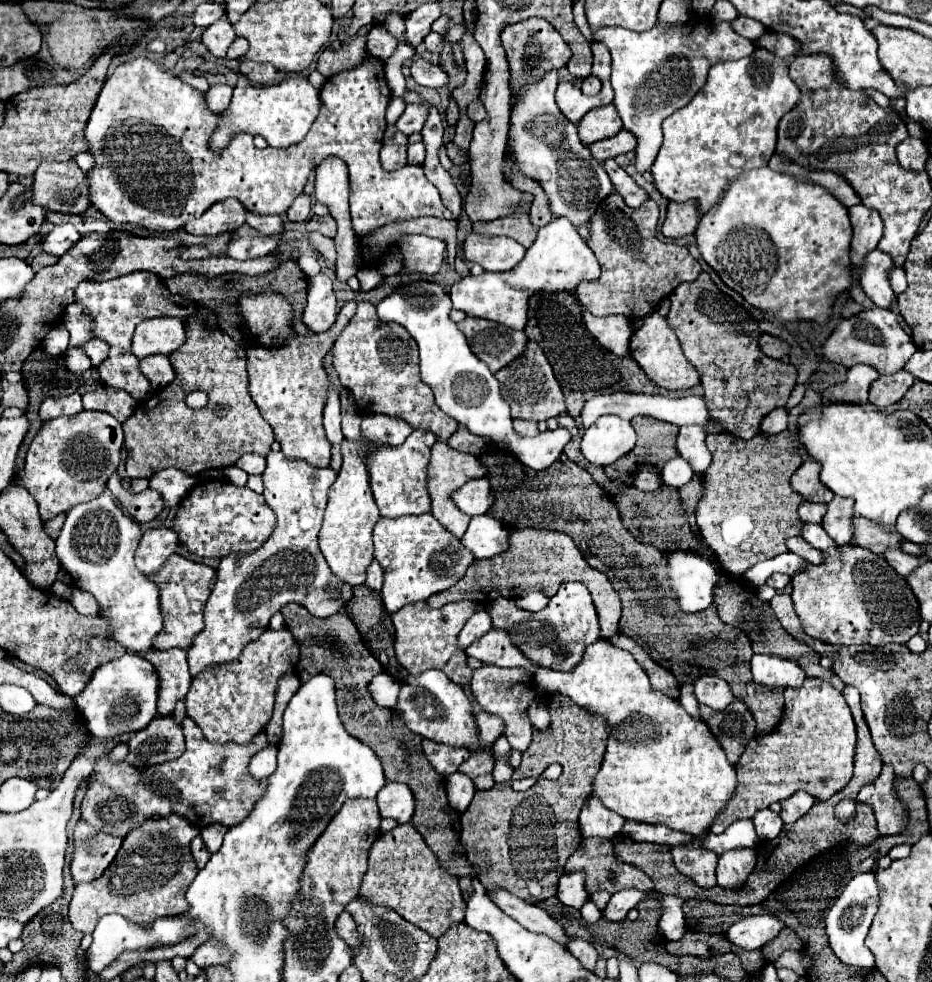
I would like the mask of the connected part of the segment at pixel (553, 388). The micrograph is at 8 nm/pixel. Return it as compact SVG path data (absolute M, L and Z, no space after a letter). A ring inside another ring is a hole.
M529 340L527 348L523 350L521 356L517 356L517 360L513 360L511 364L503 366L497 374L499 386L501 386L501 394L507 400L507 404L511 406L511 418L513 420L547 420L551 416L557 416L559 420L559 428L565 428L571 432L571 436L577 434L577 424L575 420L565 412L565 400L563 400L563 392L559 388L559 382L555 380L553 368L549 364L549 360L545 358L543 350ZM563 412L563 414L561 414Z

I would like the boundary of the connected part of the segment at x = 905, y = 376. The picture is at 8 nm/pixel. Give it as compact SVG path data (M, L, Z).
M897 372L895 376L881 376L869 386L869 402L879 410L899 402L905 392L913 386L913 376L909 372Z

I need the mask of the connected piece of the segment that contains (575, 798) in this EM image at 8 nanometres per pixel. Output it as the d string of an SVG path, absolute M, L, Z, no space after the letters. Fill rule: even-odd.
M543 694L541 700L547 700L545 706L549 708L551 724L545 730L533 728L533 742L531 748L523 754L523 762L519 768L513 770L513 776L509 782L495 784L487 792L475 792L475 798L467 812L461 814L461 842L467 848L467 860L479 868L477 878L487 888L487 892L493 890L507 890L521 898L527 904L539 904L551 896L555 896L555 886L559 876L565 872L567 858L575 852L575 848L581 842L581 830L579 830L579 812L587 798L591 796L591 784L601 768L601 760L607 746L607 720L603 716L591 714L589 710L573 704L563 694ZM549 764L561 764L563 774L555 780L543 778L545 768ZM523 778L535 778L535 784L527 792L515 792L511 788L511 782L523 780Z

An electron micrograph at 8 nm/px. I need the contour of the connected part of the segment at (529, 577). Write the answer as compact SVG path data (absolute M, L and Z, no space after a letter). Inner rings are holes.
M513 530L511 534L511 548L495 558L477 560L459 584L449 588L447 592L439 592L427 600L431 608L441 608L447 602L461 602L471 600L479 602L483 606L491 604L497 598L519 598L525 592L543 592L547 598L553 598L561 584L565 582L581 582L589 588L593 596L593 604L597 608L599 624L601 624L601 638L611 638L615 632L619 632L619 618L621 618L621 600L617 592L613 590L613 584L607 580L605 572L589 568L585 558L581 556L575 542L555 530Z

